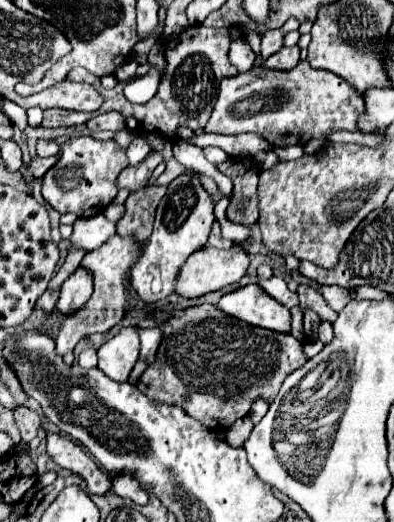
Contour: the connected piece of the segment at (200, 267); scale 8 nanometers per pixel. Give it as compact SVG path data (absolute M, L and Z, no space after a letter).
M233 244L229 250L217 250L213 246L205 246L203 250L193 252L187 258L187 262L183 264L183 268L179 270L179 282L175 284L175 292L183 298L205 296L205 294L221 290L233 282L239 282L245 276L247 266L249 266L247 252L239 244Z

